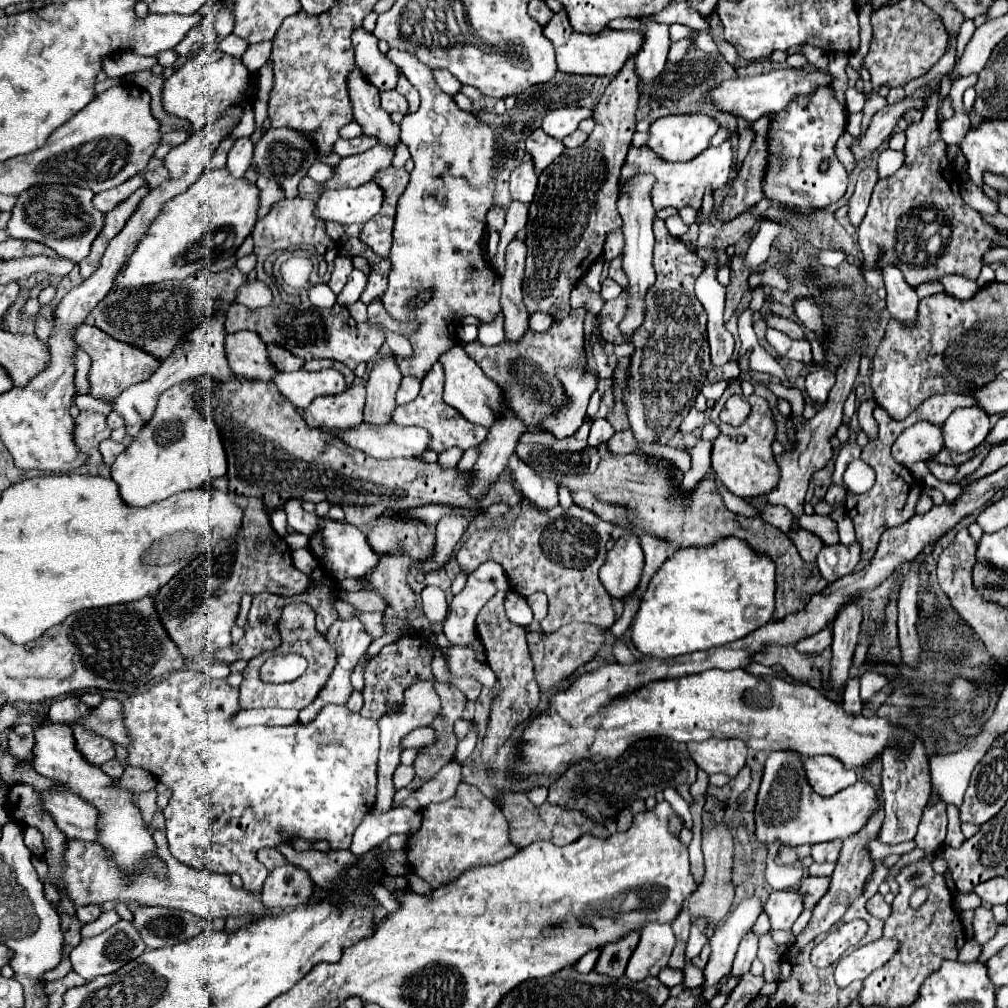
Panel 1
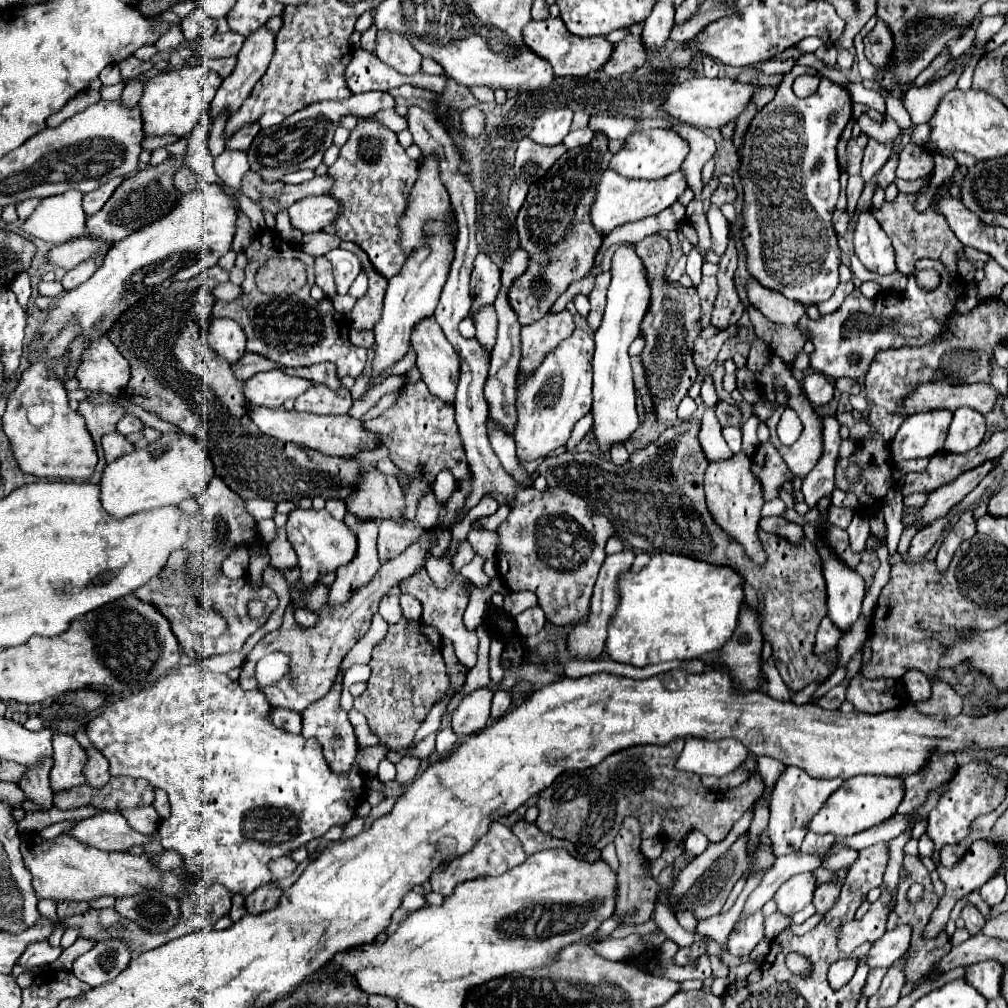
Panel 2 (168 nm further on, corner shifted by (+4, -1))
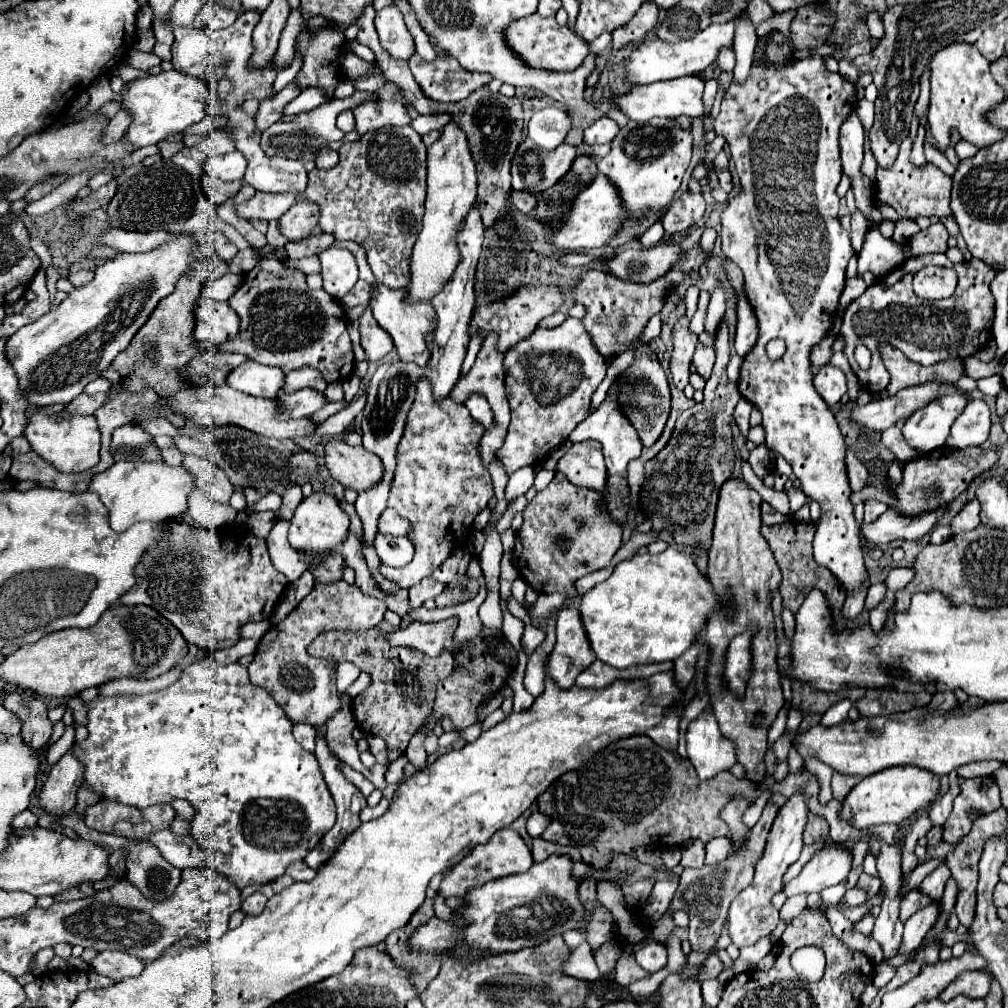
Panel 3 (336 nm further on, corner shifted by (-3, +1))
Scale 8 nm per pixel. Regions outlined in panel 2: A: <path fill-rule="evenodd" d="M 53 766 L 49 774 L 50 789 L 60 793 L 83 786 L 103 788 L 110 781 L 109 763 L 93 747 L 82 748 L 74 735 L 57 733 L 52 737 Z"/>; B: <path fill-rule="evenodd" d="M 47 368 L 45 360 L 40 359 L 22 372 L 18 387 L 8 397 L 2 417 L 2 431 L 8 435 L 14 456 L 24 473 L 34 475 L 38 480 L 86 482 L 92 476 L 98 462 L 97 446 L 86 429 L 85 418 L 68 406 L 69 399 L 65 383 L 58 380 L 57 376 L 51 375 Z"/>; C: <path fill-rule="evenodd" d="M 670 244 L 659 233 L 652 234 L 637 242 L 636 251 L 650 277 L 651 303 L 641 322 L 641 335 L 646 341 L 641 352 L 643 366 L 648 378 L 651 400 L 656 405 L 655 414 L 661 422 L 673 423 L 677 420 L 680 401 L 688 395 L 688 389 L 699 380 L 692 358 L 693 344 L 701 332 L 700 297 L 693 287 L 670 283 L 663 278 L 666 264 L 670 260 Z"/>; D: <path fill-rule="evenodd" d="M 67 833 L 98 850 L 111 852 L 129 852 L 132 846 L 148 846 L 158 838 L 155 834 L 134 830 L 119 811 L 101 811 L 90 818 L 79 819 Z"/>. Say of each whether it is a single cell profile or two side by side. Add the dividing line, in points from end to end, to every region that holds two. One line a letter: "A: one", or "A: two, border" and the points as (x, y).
A: two, border (85, 749), (86, 761), (82, 771), (85, 782)
B: one
C: one
D: one

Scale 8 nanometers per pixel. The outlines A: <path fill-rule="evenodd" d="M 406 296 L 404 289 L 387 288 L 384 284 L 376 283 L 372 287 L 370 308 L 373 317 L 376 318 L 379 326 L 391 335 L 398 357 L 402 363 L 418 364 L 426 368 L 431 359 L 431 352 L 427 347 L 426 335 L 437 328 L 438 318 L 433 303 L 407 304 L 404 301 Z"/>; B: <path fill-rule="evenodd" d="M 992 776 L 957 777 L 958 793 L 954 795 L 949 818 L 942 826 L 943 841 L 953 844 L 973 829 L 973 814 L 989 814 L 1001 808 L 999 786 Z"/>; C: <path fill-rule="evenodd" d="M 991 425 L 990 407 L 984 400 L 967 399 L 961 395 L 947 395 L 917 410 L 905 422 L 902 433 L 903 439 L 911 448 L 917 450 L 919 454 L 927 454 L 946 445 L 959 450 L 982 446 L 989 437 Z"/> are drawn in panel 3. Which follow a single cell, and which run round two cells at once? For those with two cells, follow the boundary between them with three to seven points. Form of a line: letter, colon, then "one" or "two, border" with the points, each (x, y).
A: one
B: one
C: two, border (968, 399), (964, 408), (951, 424), (946, 444)

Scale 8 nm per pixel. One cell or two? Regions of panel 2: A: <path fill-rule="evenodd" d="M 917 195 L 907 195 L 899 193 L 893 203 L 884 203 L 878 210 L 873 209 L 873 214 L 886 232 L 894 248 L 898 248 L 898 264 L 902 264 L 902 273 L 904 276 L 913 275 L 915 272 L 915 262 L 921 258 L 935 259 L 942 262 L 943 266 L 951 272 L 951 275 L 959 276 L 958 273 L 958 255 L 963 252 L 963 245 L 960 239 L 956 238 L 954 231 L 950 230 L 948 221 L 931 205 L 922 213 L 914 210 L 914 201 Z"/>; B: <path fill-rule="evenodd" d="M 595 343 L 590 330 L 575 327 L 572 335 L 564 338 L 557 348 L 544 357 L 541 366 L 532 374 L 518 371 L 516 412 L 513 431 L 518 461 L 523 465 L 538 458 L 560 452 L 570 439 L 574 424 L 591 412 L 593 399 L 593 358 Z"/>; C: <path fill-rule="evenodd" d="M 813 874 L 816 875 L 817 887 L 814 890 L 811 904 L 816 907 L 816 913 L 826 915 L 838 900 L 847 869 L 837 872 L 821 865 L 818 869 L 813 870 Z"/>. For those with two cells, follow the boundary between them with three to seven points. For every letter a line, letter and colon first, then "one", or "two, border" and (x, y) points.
A: one
B: one
C: two, border (838, 872), (839, 878), (836, 881), (817, 885)

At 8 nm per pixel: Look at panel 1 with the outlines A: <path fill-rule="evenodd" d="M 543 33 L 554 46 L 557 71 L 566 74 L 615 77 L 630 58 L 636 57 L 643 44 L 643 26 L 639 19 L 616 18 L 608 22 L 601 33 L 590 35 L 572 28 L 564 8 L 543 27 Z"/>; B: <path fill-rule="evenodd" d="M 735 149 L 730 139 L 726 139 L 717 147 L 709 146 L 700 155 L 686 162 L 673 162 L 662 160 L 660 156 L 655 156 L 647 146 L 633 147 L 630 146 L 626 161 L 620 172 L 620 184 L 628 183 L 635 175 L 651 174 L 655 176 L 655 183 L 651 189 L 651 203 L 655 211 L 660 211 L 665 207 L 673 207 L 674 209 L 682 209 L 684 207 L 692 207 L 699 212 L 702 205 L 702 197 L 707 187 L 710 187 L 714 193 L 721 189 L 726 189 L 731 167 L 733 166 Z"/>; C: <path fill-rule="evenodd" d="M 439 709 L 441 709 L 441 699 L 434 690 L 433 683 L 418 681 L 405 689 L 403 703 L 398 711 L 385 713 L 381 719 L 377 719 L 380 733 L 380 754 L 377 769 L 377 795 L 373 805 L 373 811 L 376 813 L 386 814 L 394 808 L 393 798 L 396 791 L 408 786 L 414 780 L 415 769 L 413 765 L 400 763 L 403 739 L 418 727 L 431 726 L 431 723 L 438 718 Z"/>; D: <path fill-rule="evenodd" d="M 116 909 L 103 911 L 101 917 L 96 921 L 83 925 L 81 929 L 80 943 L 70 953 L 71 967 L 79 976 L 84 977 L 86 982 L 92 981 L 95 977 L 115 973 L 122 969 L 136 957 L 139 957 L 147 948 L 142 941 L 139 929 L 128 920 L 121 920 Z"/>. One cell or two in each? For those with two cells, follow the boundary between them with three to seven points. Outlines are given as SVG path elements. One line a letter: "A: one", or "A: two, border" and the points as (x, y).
A: two, border (607, 28), (625, 29), (642, 30)
B: one
C: two, border (400, 763), (392, 773), (392, 783), (395, 791)
D: two, border (121, 920), (118, 920), (97, 934), (82, 938)

